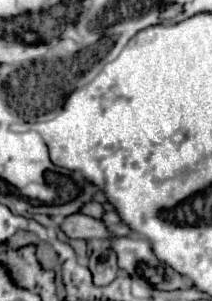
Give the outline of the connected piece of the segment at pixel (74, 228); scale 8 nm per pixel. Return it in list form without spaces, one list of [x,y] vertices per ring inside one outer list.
[[[74,213],[62,219],[60,223],[62,231],[70,237],[70,239],[112,239],[110,231],[106,231],[106,227],[102,227],[100,219],[82,215],[82,213]]]

